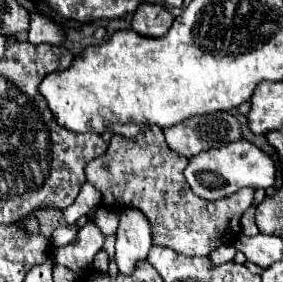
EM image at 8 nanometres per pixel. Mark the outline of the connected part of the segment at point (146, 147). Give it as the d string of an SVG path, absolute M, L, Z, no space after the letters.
M146 126L142 134L126 138L114 134L108 154L86 166L88 182L102 192L102 204L132 204L146 214L152 226L154 244L172 248L186 256L208 256L220 244L234 244L240 236L240 216L252 204L254 190L242 188L216 202L198 198L184 180L188 158L172 152L158 126Z

